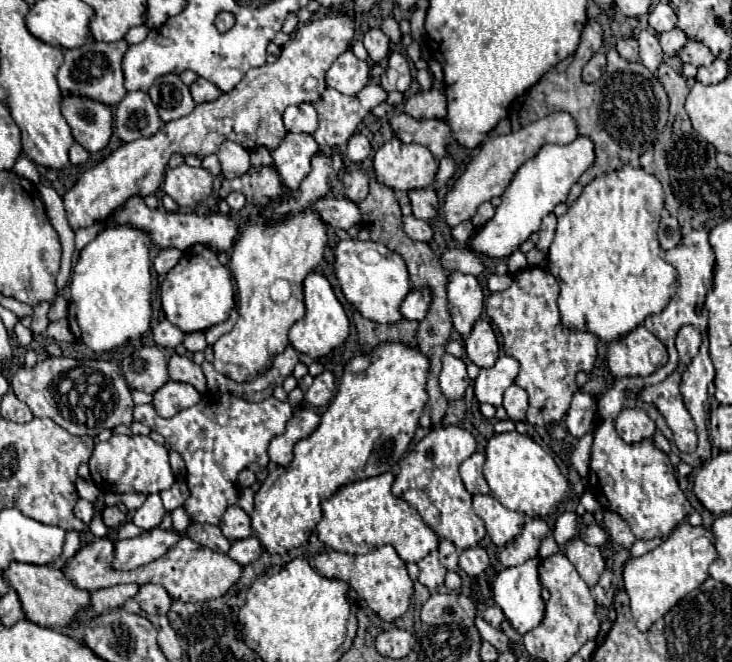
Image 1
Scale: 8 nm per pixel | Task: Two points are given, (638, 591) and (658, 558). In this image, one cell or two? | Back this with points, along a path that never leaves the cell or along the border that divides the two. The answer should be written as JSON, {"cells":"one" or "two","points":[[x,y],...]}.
{"cells":"one","points":[[661,580]]}

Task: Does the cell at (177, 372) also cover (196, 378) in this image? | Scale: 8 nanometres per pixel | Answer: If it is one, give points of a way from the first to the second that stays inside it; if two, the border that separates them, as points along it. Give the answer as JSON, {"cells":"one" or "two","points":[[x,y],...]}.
{"cells":"one","points":[[186,376]]}

